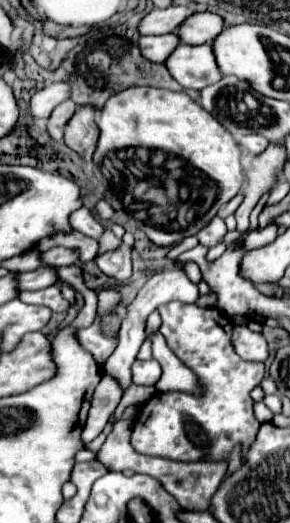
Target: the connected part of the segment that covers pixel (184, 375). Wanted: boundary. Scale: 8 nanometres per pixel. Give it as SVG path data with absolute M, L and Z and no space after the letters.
M155 331L149 335L149 341L153 345L153 357L159 361L163 375L157 381L155 389L157 391L187 391L187 393L199 393L199 385L197 379L193 375L191 369L187 369L177 357L175 353L167 347L165 337Z

